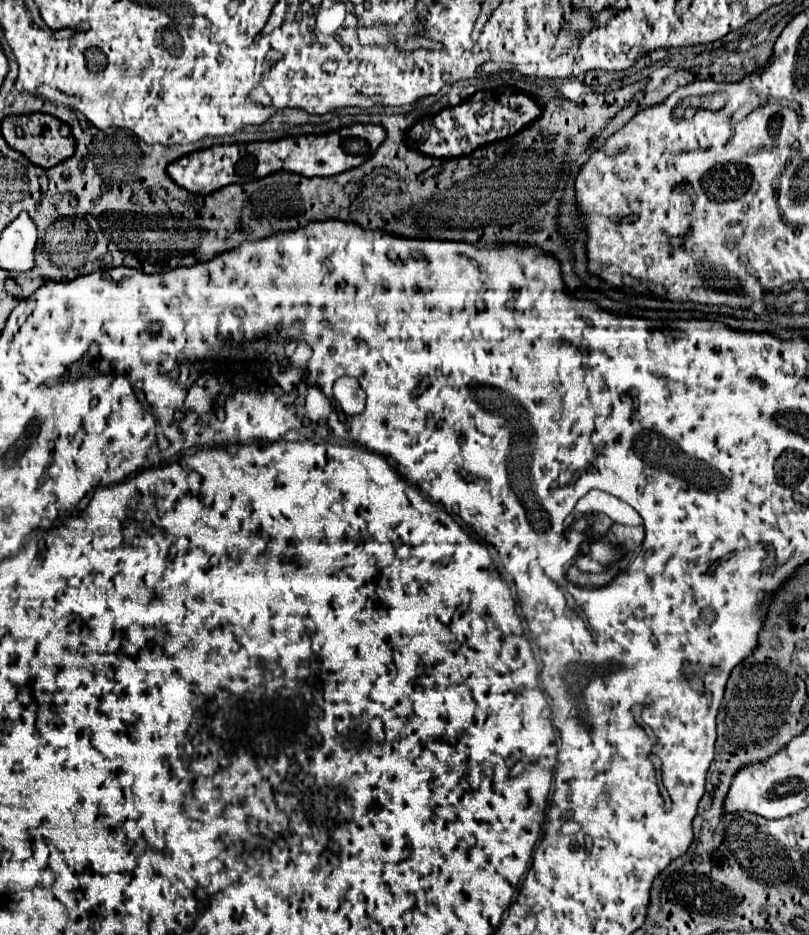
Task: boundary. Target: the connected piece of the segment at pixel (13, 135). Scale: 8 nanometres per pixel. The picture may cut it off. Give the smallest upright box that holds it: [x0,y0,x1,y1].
[1,114,75,168]

